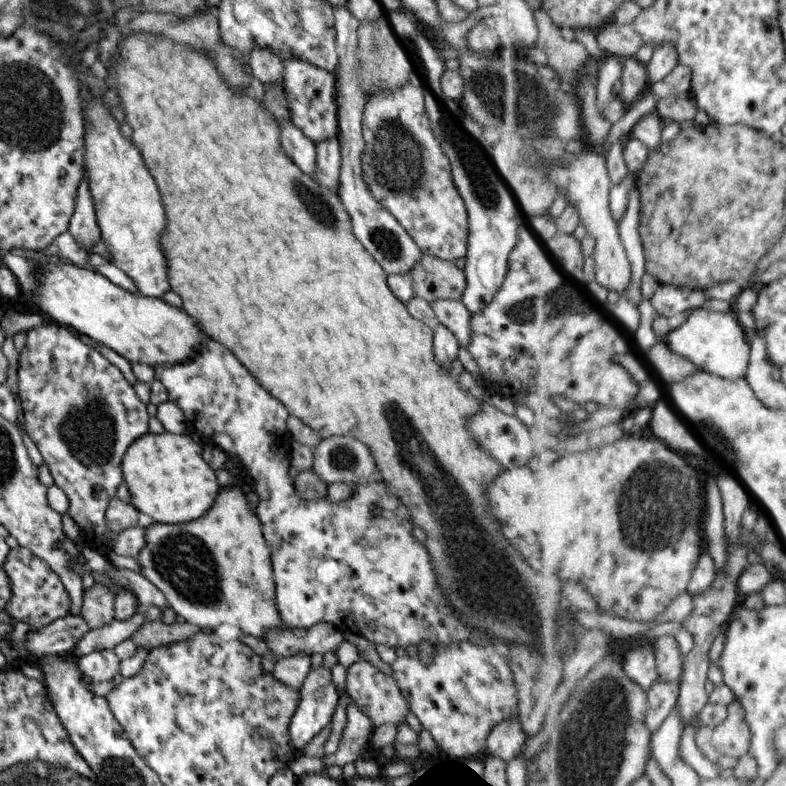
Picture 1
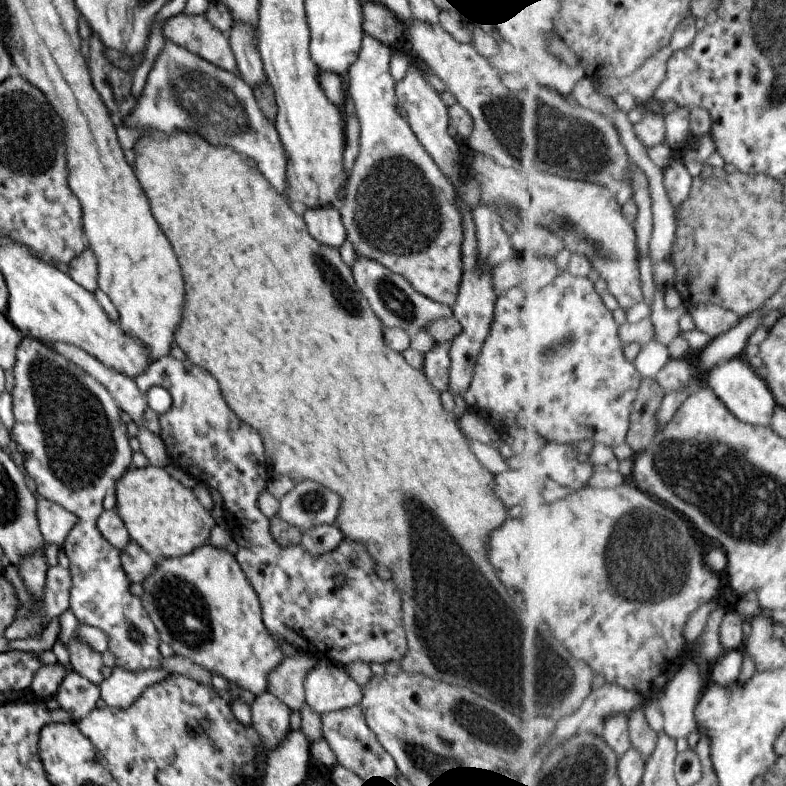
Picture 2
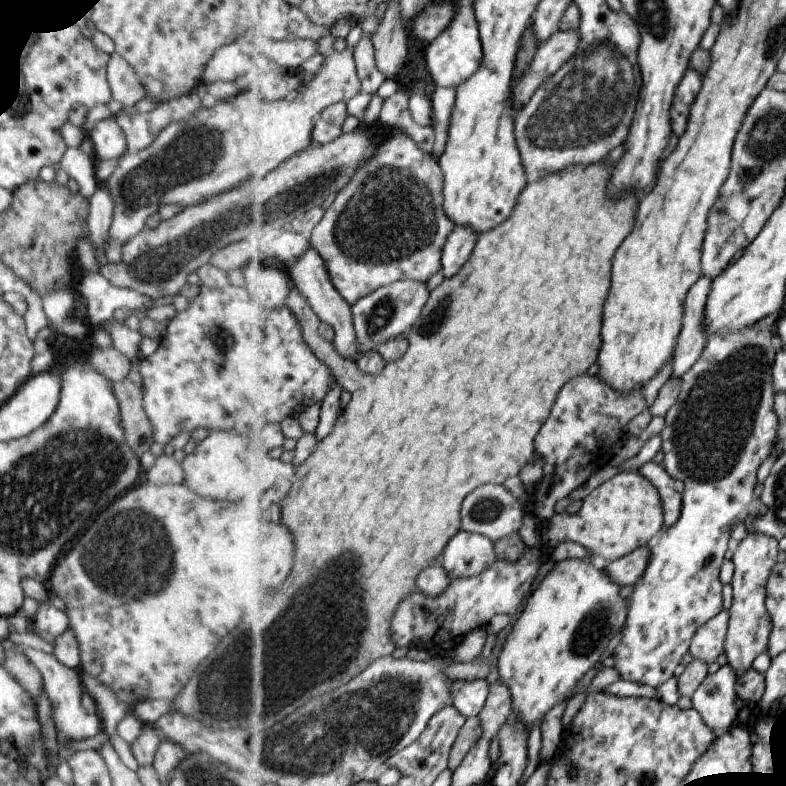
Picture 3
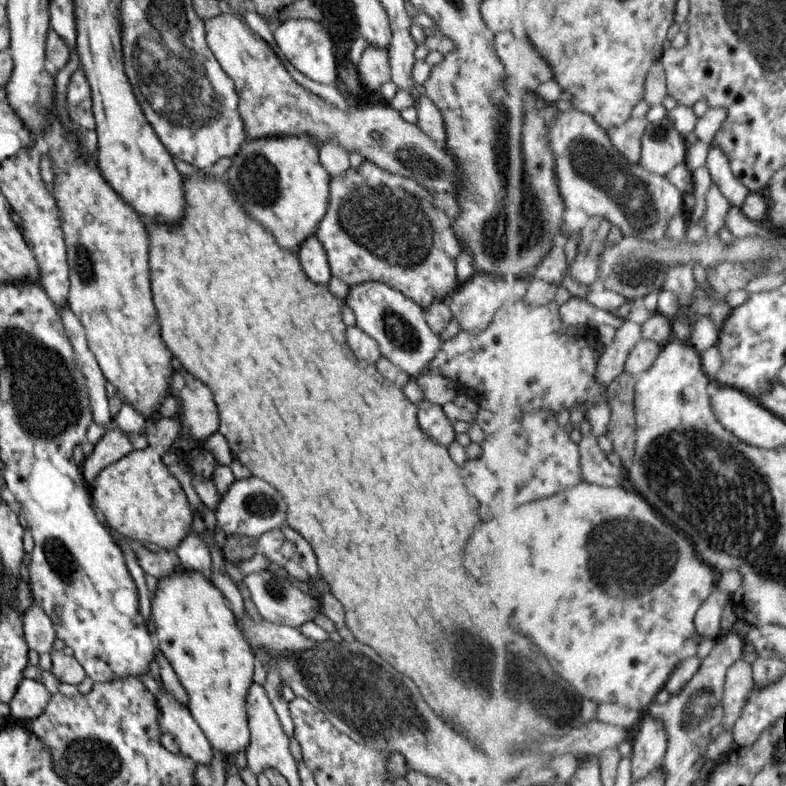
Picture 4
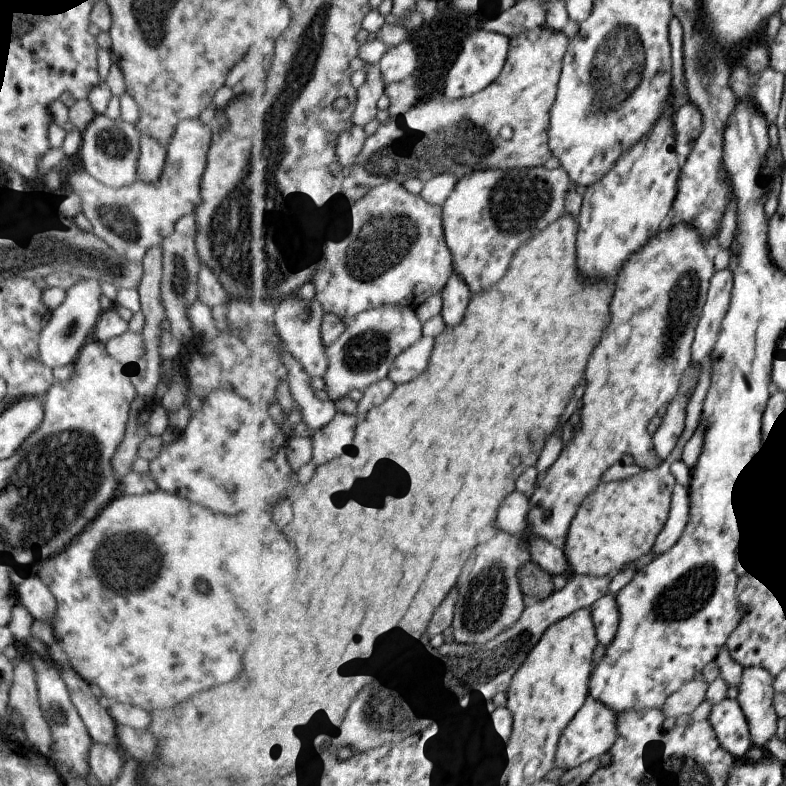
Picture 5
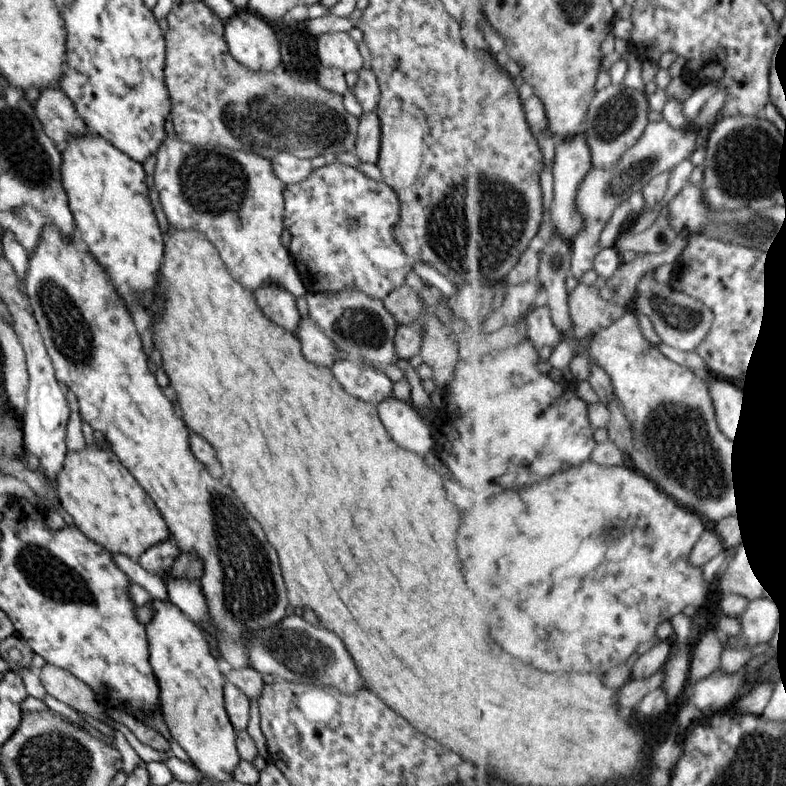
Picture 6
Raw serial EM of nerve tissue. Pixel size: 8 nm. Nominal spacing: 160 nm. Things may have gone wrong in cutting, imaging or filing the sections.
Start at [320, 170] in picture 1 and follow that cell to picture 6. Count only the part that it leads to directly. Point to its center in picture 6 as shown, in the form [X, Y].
[280, 306]

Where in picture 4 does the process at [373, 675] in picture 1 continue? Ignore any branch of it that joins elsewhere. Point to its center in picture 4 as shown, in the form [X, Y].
[336, 763]

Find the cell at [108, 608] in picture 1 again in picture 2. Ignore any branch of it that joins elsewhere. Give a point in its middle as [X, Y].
[86, 662]

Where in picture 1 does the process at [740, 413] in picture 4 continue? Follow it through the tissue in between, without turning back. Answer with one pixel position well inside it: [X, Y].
[714, 340]

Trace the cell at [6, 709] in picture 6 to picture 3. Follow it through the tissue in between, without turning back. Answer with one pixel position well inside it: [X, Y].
[714, 700]

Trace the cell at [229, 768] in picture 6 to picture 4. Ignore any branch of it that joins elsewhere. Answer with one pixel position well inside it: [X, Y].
[196, 631]

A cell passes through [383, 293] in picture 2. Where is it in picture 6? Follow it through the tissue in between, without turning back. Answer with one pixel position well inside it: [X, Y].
[361, 326]

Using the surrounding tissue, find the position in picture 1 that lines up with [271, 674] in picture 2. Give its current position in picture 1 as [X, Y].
[288, 642]

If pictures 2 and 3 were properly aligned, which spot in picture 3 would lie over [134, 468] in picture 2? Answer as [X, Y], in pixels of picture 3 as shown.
[651, 468]

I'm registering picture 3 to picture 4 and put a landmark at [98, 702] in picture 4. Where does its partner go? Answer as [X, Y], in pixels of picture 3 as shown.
[656, 720]

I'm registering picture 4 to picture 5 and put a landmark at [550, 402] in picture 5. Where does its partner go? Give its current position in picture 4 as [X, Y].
[214, 388]

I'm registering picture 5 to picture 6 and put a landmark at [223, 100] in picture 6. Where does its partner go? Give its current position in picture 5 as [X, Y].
[505, 128]

